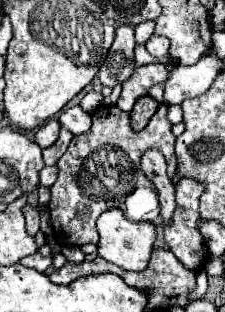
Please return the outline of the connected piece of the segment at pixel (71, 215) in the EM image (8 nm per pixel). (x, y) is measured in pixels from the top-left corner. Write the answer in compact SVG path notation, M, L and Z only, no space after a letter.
M164 104L158 106L158 112L150 118L148 126L140 132L134 132L130 128L130 116L126 112L122 112L118 106L100 106L92 114L90 132L74 136L72 142L68 144L68 150L58 160L60 172L58 172L58 180L50 188L50 202L48 202L48 212L50 212L50 220L52 220L56 240L60 240L64 246L82 246L82 244L88 244L88 242L96 244L98 242L96 218L104 210L124 208L124 198L130 192L134 192L136 186L154 186L140 170L140 158L146 150L156 148L156 150L162 152L168 165L167 174L172 178L177 172L178 163L175 154L176 138L170 132L170 128L172 128L172 124L166 120L166 106Z

